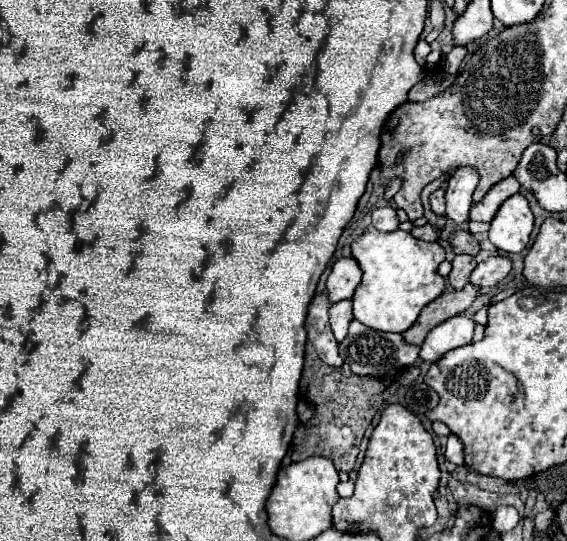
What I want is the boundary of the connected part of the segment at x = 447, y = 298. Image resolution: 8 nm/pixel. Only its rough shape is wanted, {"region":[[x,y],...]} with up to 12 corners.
{"region":[[474,284],[444,292],[402,336],[422,344],[432,328],[466,312],[478,298]]}

